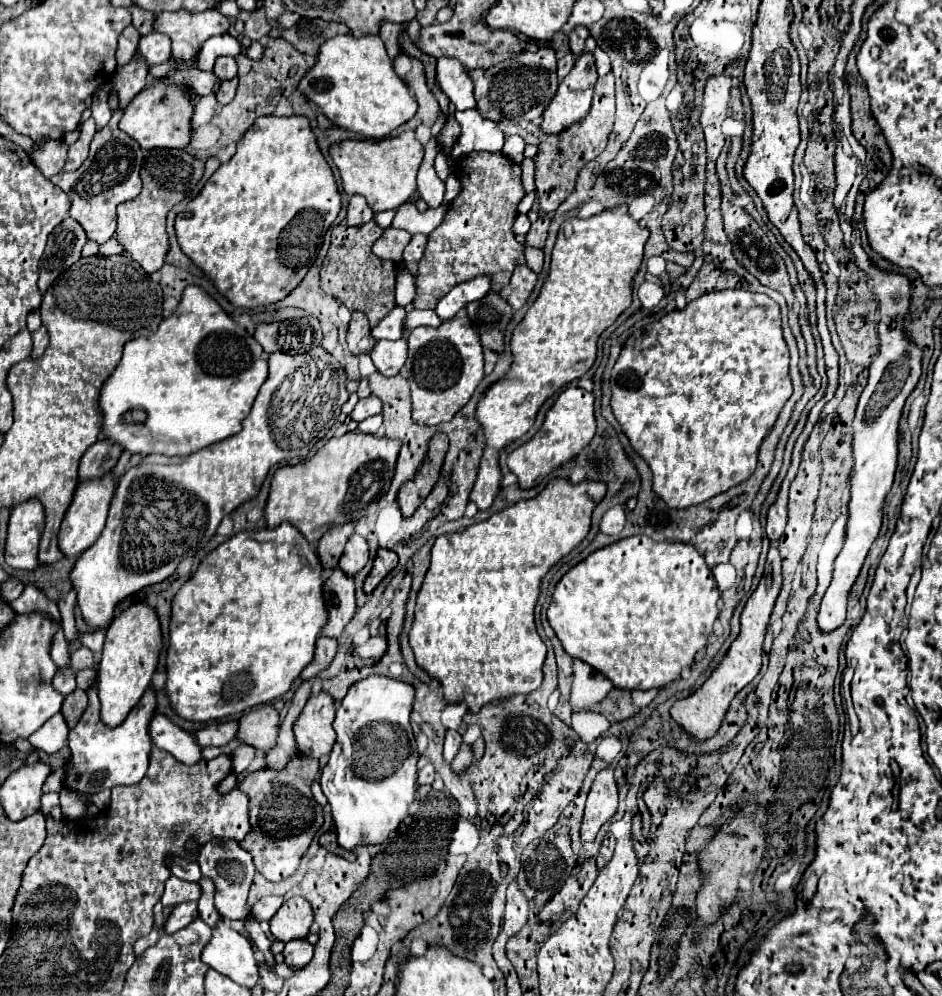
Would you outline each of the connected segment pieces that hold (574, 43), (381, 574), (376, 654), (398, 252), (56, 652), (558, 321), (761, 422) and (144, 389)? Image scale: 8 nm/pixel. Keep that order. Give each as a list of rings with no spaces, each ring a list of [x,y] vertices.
[[[576,26],[570,32],[570,50],[574,56],[580,56],[582,50],[586,48],[586,38],[588,38],[588,28],[586,26]]]
[[[378,548],[376,558],[374,558],[374,566],[372,566],[368,578],[364,580],[364,592],[370,594],[370,592],[378,586],[378,582],[380,582],[382,578],[386,578],[386,576],[394,570],[396,564],[398,564],[396,552],[386,550],[386,548]]]
[[[372,636],[372,638],[368,638],[366,644],[356,646],[354,652],[360,658],[380,658],[386,652],[386,648],[388,648],[388,644],[386,644],[384,636]]]
[[[386,228],[384,234],[374,242],[372,252],[382,258],[382,260],[392,260],[392,262],[402,262],[402,252],[410,242],[410,234],[398,228]]]
[[[62,630],[56,632],[54,642],[52,642],[52,660],[56,662],[58,668],[66,668],[70,662],[70,648],[68,642],[64,642],[64,634]]]
[[[628,206],[604,210],[588,220],[570,218],[560,226],[550,272],[538,298],[512,332],[512,366],[476,406],[476,420],[486,436],[476,484],[470,492],[478,510],[488,510],[500,490],[500,450],[528,432],[548,396],[592,368],[598,336],[632,304],[632,278],[640,268],[648,234],[648,228],[628,216]]]
[[[716,290],[710,294],[704,294],[692,302],[686,304],[682,310],[672,310],[666,316],[662,316],[656,322],[646,324],[644,330],[636,330],[622,346],[622,352],[612,368],[612,378],[610,378],[610,388],[612,388],[612,412],[616,420],[620,422],[624,434],[628,436],[632,448],[646,460],[646,464],[652,470],[652,490],[668,504],[668,508],[688,508],[698,502],[708,500],[710,496],[716,496],[740,482],[744,482],[752,470],[756,468],[756,458],[758,458],[758,448],[776,422],[784,402],[788,396],[792,396],[792,382],[788,374],[788,346],[782,338],[782,328],[780,328],[780,308],[778,304],[768,298],[766,294],[756,294],[748,290]]]
[[[188,286],[176,312],[162,320],[152,336],[134,338],[124,346],[122,360],[100,388],[98,408],[102,412],[102,434],[130,454],[190,456],[200,448],[240,432],[242,420],[248,416],[266,376],[268,364],[260,344],[202,288]]]

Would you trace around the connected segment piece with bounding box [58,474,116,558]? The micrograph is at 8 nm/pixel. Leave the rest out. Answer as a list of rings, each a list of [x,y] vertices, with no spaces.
[[[106,474],[100,480],[86,480],[86,482],[78,484],[78,488],[74,492],[74,500],[72,500],[72,504],[70,504],[70,508],[68,508],[68,512],[66,512],[64,520],[62,520],[60,532],[58,532],[58,548],[62,550],[62,554],[66,558],[76,558],[104,530],[108,506],[110,506],[110,500],[114,496],[114,490],[116,490],[114,482],[116,482],[116,478],[112,474]]]

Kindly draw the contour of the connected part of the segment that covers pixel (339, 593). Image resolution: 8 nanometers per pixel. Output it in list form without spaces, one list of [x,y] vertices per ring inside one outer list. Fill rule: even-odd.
[[[334,568],[324,576],[322,594],[328,612],[328,622],[324,624],[322,634],[328,638],[338,638],[356,612],[354,580],[350,576],[344,576],[340,568]]]

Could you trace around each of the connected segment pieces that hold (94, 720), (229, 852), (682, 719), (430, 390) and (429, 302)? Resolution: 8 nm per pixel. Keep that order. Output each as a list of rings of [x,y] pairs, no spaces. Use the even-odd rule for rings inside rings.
[[[96,688],[88,690],[88,708],[82,714],[80,722],[70,730],[68,746],[72,750],[72,758],[68,762],[64,786],[68,790],[74,790],[84,796],[92,796],[104,788],[114,786],[132,786],[142,780],[142,776],[148,770],[148,756],[150,756],[150,736],[148,736],[148,724],[156,708],[154,692],[148,690],[142,700],[132,708],[132,712],[126,716],[124,724],[116,728],[108,728],[100,722],[100,702],[96,696]]]
[[[210,840],[208,844],[202,844],[200,848],[196,848],[196,844],[188,844],[188,850],[198,852],[196,854],[196,862],[200,864],[202,876],[208,876],[214,882],[214,886],[216,886],[216,892],[214,892],[216,910],[228,920],[244,920],[246,922],[244,924],[246,932],[250,934],[250,938],[256,944],[256,948],[264,954],[268,964],[274,964],[274,956],[270,952],[270,940],[262,932],[260,924],[246,910],[246,896],[248,896],[248,888],[250,888],[252,878],[254,878],[254,862],[252,862],[250,852],[246,852],[236,840]]]
[[[766,564],[766,574],[762,576],[758,588],[752,592],[752,596],[748,598],[742,614],[740,614],[740,634],[738,638],[730,644],[728,652],[724,654],[722,662],[714,668],[714,672],[710,674],[710,678],[696,690],[692,692],[688,698],[682,698],[678,702],[674,702],[674,706],[670,708],[672,718],[696,740],[708,740],[712,738],[726,712],[728,706],[732,702],[732,698],[748,684],[756,678],[756,674],[760,672],[760,656],[762,656],[762,640],[766,634],[766,624],[770,620],[776,596],[782,588],[782,568],[780,564]]]
[[[454,316],[438,328],[416,328],[408,336],[408,348],[404,374],[412,390],[412,420],[430,426],[452,420],[484,378],[482,344],[472,320],[468,316]]]
[[[472,152],[468,156],[462,156],[460,160],[462,170],[458,170],[458,178],[462,180],[462,192],[460,196],[450,204],[444,224],[440,224],[436,228],[436,232],[432,232],[428,236],[428,246],[426,252],[422,256],[422,260],[418,262],[418,272],[416,272],[416,298],[414,298],[414,306],[416,308],[430,308],[434,310],[438,300],[450,292],[450,288],[454,288],[460,282],[472,280],[480,274],[490,274],[492,276],[492,290],[500,292],[502,286],[506,286],[510,282],[510,276],[514,272],[514,268],[518,264],[524,264],[524,246],[516,242],[514,232],[512,232],[512,224],[516,220],[516,206],[518,202],[524,198],[524,190],[522,190],[522,182],[520,182],[520,166],[512,164],[508,158],[504,158],[500,152],[490,154],[490,152]]]

